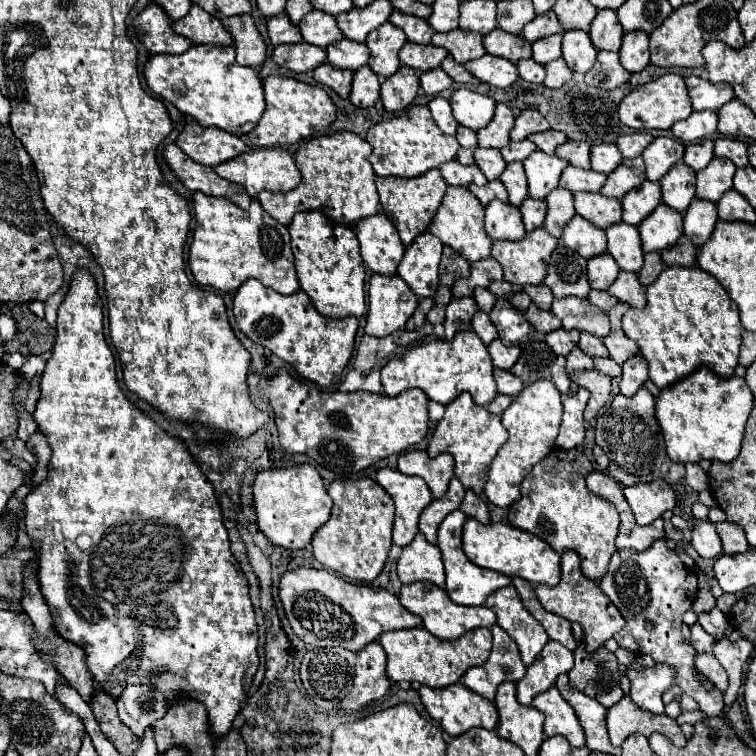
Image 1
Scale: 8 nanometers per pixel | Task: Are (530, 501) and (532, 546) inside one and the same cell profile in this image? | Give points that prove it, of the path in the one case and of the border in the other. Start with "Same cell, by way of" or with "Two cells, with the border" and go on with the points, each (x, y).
Two cells, with the border (508, 522), (510, 525), (522, 529), (522, 531), (528, 531), (528, 533), (533, 533), (536, 537), (543, 539), (559, 554)

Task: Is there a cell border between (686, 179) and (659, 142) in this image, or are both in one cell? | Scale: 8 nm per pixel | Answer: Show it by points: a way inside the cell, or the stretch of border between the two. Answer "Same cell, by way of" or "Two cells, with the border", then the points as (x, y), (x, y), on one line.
Two cells, with the border (660, 182), (662, 180), (662, 177), (665, 177), (666, 173), (668, 173), (668, 171), (676, 163), (678, 163), (678, 161), (683, 160)

